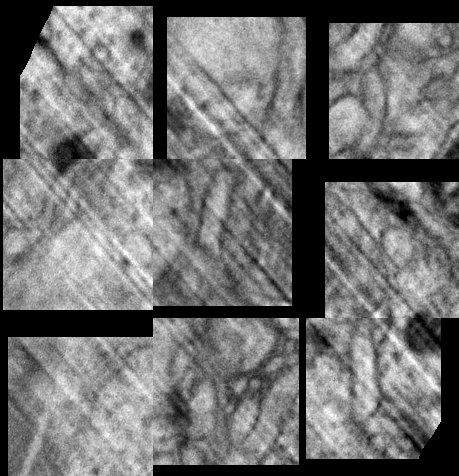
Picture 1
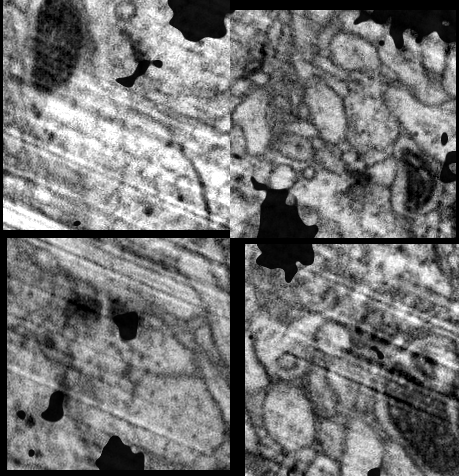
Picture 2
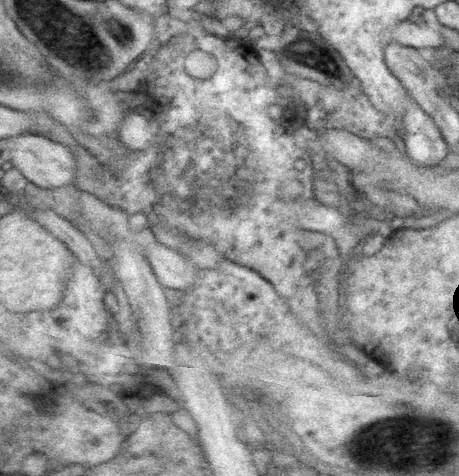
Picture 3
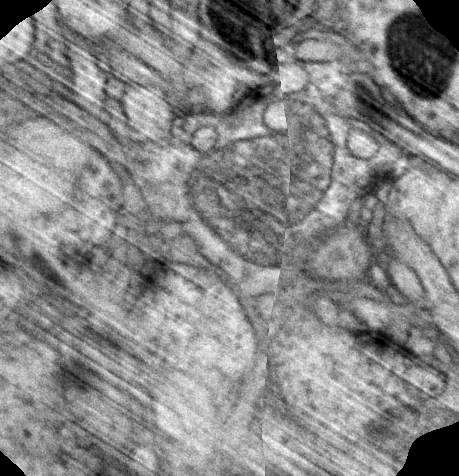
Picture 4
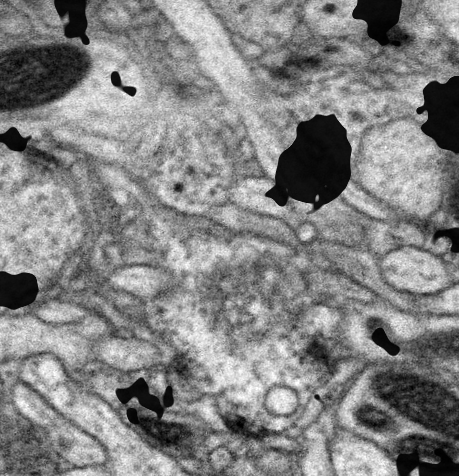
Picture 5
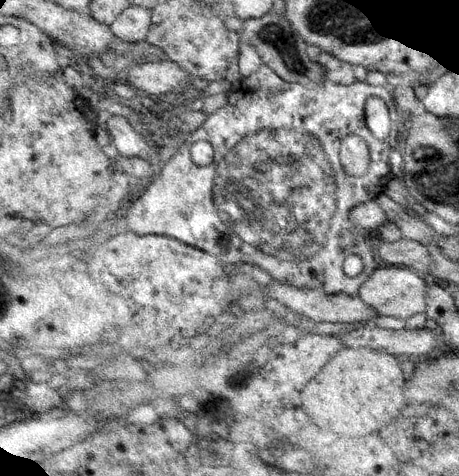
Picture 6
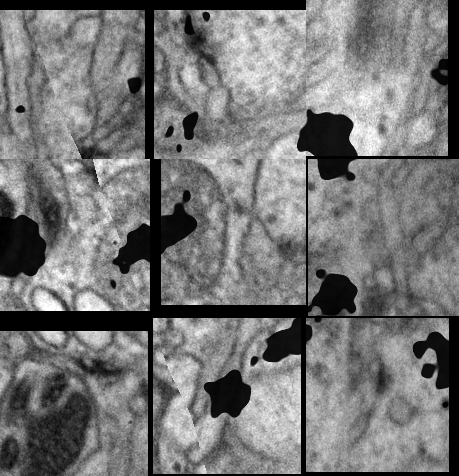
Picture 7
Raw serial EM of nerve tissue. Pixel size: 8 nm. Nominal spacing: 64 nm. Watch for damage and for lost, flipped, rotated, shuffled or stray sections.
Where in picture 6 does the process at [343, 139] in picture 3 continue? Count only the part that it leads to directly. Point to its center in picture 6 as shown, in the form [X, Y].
[153, 78]

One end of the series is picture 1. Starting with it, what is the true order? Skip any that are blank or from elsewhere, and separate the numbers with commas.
1, 4, 7, 6, 2, 3, 5

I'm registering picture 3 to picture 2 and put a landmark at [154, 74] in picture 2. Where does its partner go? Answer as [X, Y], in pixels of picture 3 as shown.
[354, 335]

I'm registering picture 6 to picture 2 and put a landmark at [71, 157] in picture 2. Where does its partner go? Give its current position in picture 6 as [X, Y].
[81, 334]

